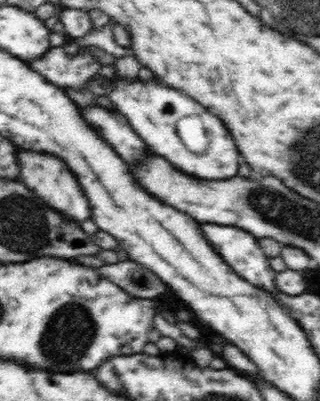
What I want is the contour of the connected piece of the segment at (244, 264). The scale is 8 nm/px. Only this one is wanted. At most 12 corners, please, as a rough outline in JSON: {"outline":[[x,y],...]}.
{"outline":[[201,223],[204,238],[236,273],[257,287],[274,286],[251,231]]}

